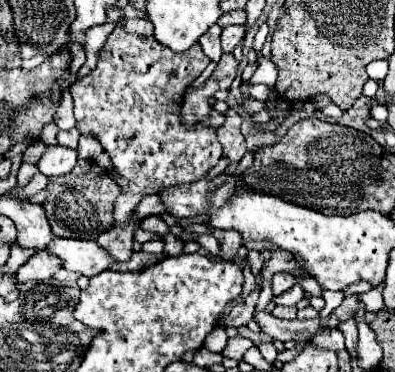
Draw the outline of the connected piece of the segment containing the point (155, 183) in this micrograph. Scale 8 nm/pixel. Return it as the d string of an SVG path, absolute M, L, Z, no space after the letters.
M145 17L123 19L99 51L97 67L69 89L75 103L77 129L81 135L95 137L103 145L119 175L123 193L117 197L113 209L113 227L97 239L117 261L131 257L135 231L141 225L141 221L135 219L135 209L145 195L183 183L195 183L223 157L221 143L213 131L223 125L223 113L215 111L205 117L205 121L191 127L181 119L185 89L209 63L211 59L203 53L199 43L183 53L175 53L155 41L151 21Z

